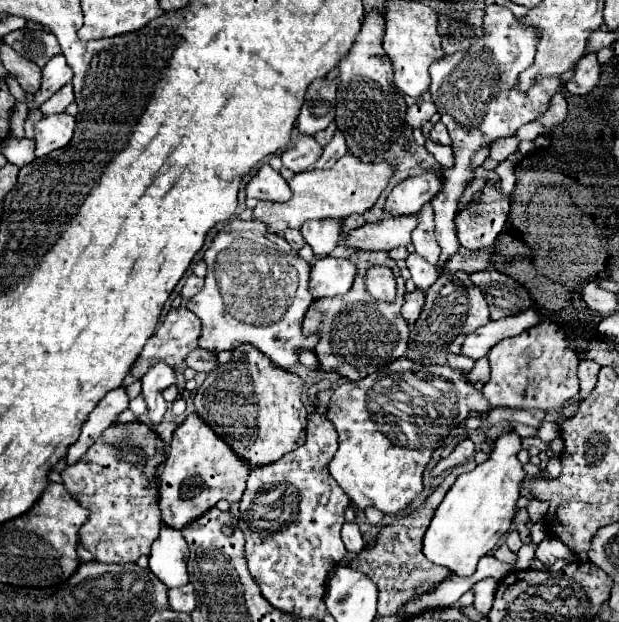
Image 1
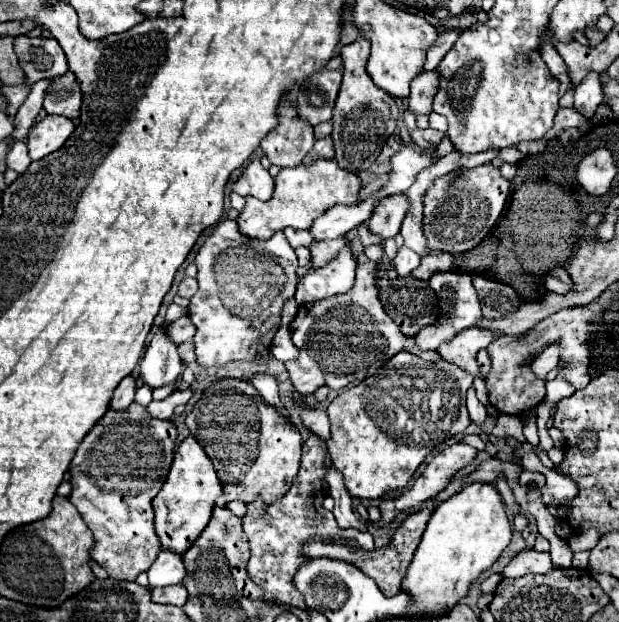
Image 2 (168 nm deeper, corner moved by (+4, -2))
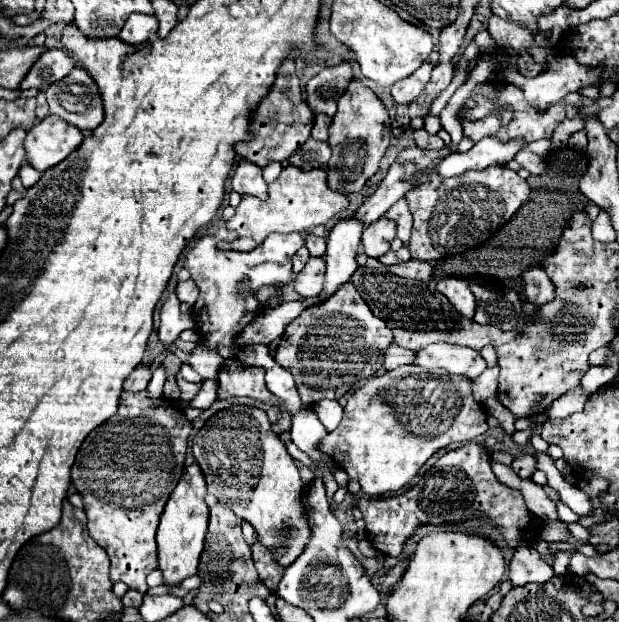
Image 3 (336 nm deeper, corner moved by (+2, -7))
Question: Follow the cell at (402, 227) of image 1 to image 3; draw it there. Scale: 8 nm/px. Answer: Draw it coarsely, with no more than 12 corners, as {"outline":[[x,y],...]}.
{"outline":[[311,257],[293,277],[301,297],[317,297],[323,287],[325,259]]}

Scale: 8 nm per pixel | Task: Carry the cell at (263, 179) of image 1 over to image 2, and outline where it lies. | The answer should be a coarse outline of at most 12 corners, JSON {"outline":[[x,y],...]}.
{"outline":[[253,160],[233,192],[269,200],[273,178]]}

